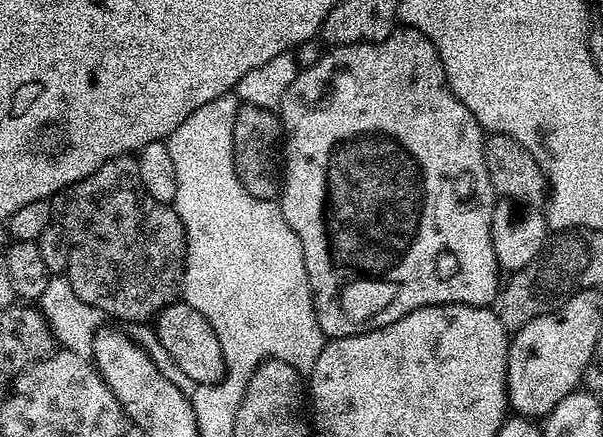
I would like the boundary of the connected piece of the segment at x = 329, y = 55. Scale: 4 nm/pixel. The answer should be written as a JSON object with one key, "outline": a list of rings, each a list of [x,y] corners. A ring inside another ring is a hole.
{"outline":[[[403,27],[391,32],[389,37],[385,37],[379,43],[354,43],[353,45],[345,45],[344,47],[331,47],[324,50],[323,55],[317,61],[317,65],[309,65],[302,68],[298,72],[296,79],[289,89],[284,93],[283,99],[277,108],[277,114],[283,125],[283,134],[285,136],[285,170],[281,175],[281,206],[283,216],[289,225],[289,229],[293,229],[293,233],[297,233],[297,237],[301,241],[301,249],[305,257],[305,269],[309,277],[309,285],[311,286],[311,296],[315,302],[315,316],[317,317],[317,325],[321,325],[321,333],[327,339],[340,339],[346,335],[360,335],[366,331],[376,331],[379,327],[389,325],[393,321],[397,321],[401,317],[405,317],[409,313],[413,313],[422,307],[432,307],[433,305],[441,305],[442,303],[460,303],[461,305],[469,305],[470,307],[485,307],[496,302],[497,296],[501,290],[501,268],[495,250],[493,249],[493,241],[491,240],[491,232],[495,219],[495,202],[497,196],[493,185],[489,181],[489,169],[485,165],[485,132],[483,126],[477,121],[477,117],[473,117],[473,113],[469,113],[469,109],[465,109],[465,105],[461,105],[461,101],[451,92],[451,86],[447,83],[445,77],[445,69],[441,65],[441,57],[437,53],[437,49],[429,41],[429,37],[425,37],[413,27]]]}

